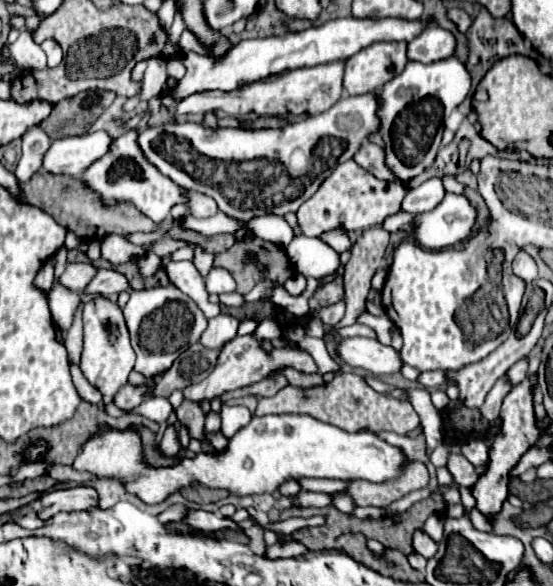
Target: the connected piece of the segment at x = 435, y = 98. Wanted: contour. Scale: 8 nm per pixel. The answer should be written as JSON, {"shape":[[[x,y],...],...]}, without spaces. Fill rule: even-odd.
{"shape":[[[455,56],[441,62],[409,62],[405,70],[387,82],[379,92],[381,136],[385,140],[385,162],[401,180],[421,174],[437,154],[443,134],[443,110],[457,108],[471,90],[471,78],[461,60]]]}

